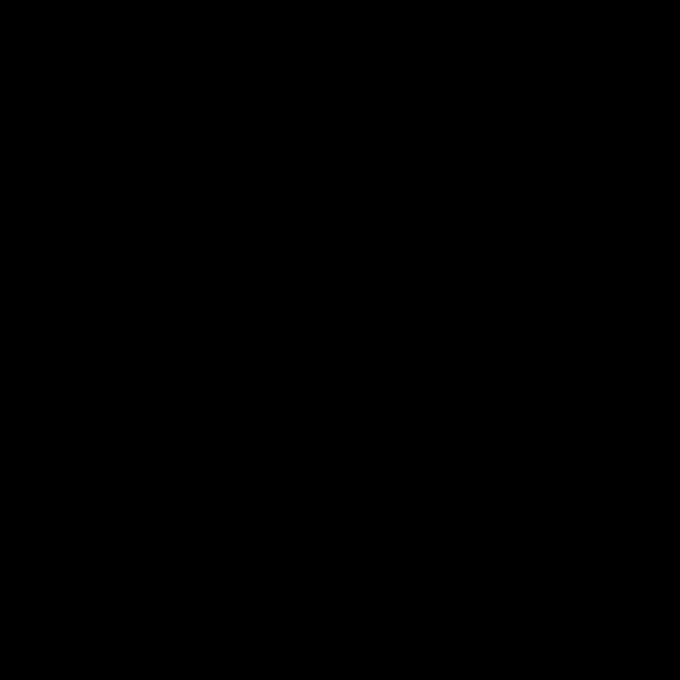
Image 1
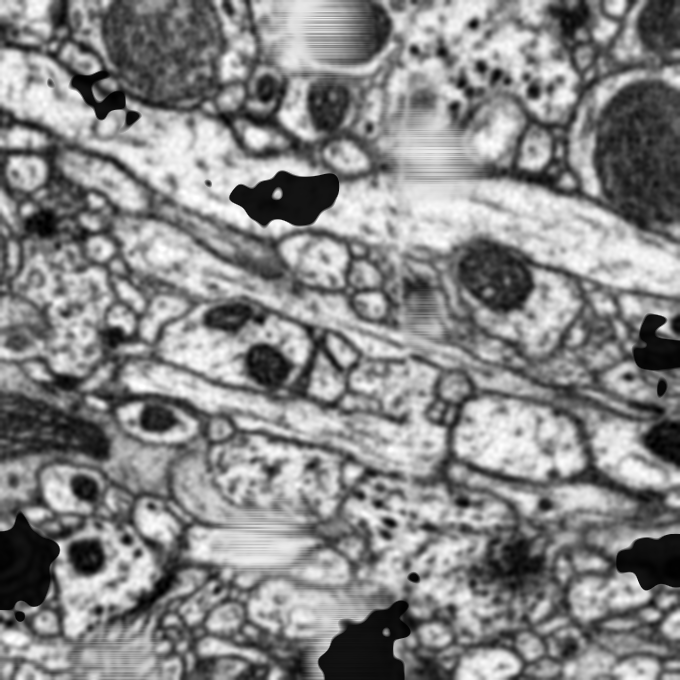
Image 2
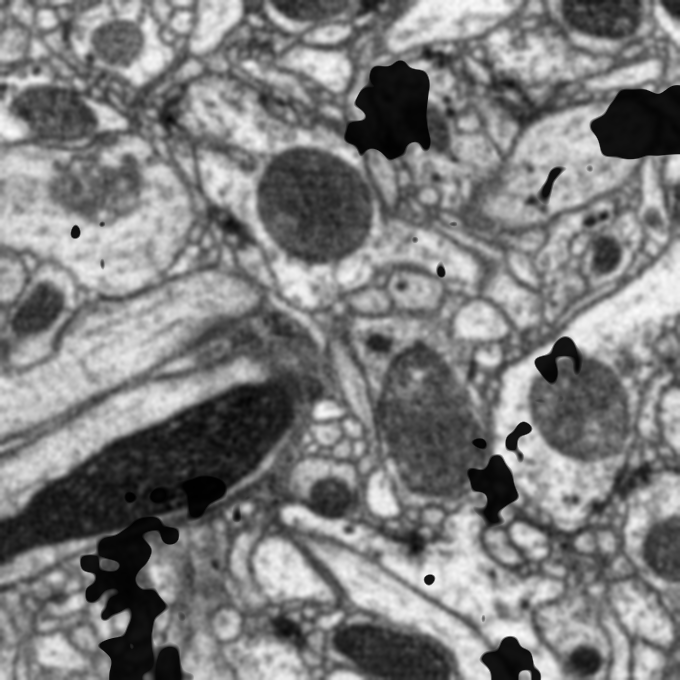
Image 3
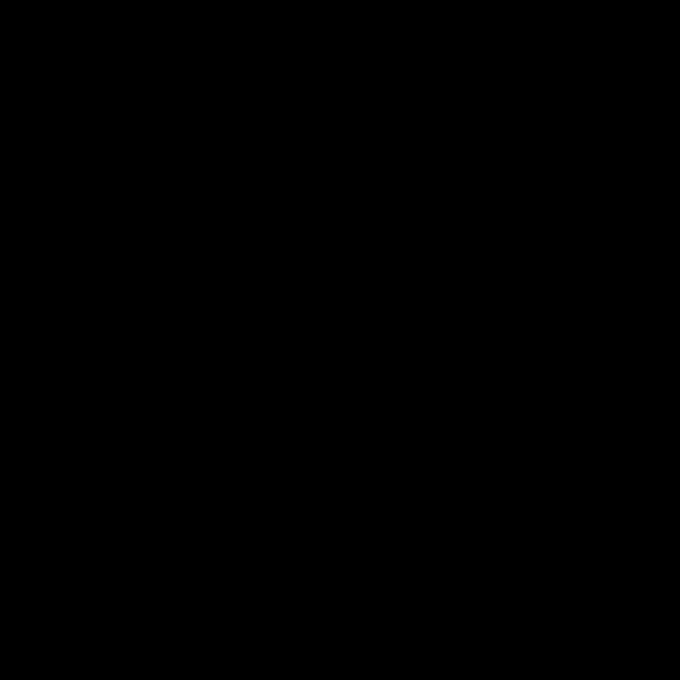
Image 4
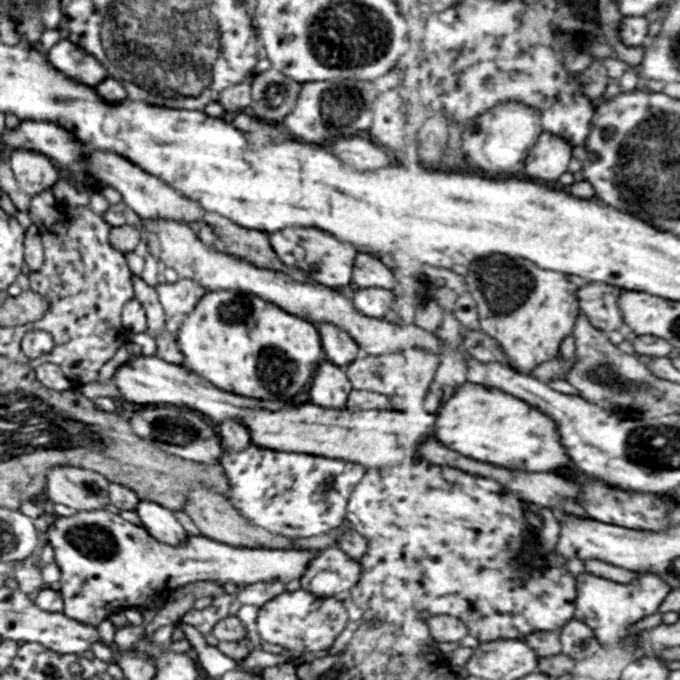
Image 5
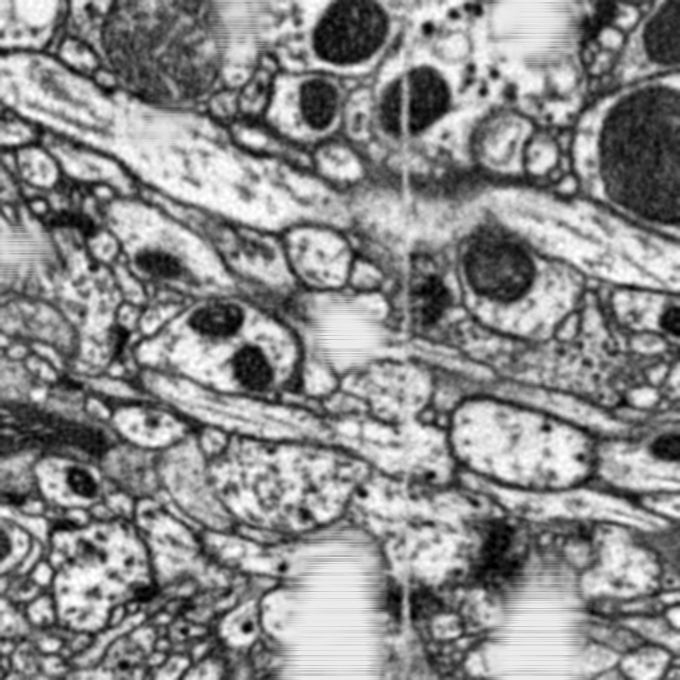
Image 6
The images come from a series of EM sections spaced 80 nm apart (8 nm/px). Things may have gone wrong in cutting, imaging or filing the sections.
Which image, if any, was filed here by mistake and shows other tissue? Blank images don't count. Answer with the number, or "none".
3

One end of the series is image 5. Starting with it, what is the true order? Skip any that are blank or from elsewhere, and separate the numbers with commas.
5, 2, 6

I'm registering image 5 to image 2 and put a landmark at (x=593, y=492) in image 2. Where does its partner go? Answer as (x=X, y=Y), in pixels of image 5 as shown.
(x=587, y=493)

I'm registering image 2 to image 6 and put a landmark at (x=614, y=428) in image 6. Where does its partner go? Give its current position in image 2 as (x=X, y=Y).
(x=629, y=422)

